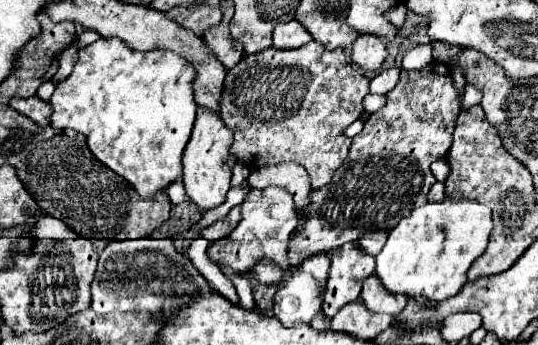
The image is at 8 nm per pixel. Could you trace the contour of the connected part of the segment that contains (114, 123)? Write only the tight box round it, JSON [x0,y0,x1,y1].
[49,38,197,198]

